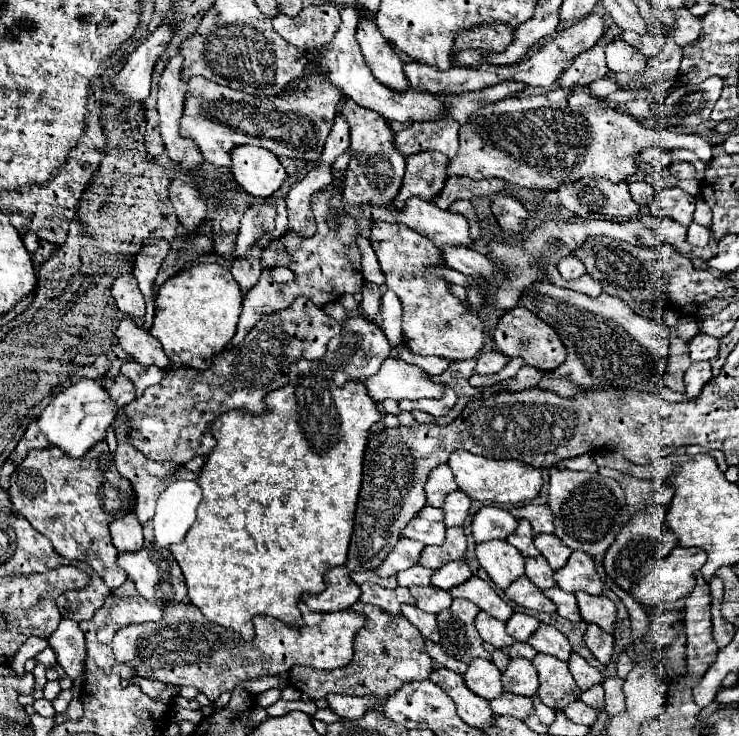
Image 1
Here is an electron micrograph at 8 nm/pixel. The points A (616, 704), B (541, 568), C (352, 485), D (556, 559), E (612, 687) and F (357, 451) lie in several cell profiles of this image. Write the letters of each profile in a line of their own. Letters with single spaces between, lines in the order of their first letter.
A E
B
C F
D

